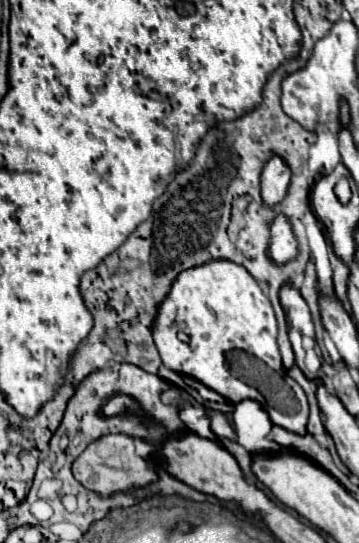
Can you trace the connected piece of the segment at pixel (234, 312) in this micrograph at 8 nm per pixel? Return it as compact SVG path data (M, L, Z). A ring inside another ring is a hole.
M209 261L199 269L183 271L171 287L167 301L159 305L159 317L153 325L153 339L167 369L197 379L205 387L223 395L233 405L245 399L259 401L273 425L279 425L297 435L307 433L309 405L300 386L290 386L295 393L295 401L291 401L293 409L289 409L291 413L281 413L275 407L271 407L255 387L239 381L225 367L225 353L229 349L243 349L245 353L261 359L269 369L285 377L285 369L277 347L277 321L271 301L267 299L267 295L263 295L257 281L241 265L235 265L231 261ZM179 331L187 333L191 337L191 343L179 341Z

